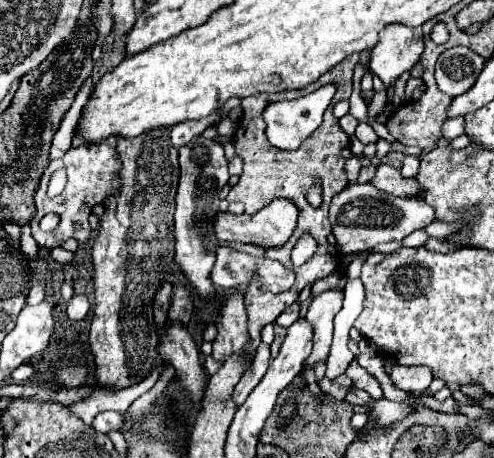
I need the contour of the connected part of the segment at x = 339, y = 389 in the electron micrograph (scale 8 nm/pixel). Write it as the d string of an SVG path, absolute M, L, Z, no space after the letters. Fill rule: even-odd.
M340 375L340 377L336 377L336 379L322 379L322 381L318 381L318 385L320 385L320 389L326 393L326 395L330 395L336 403L342 403L344 401L344 397L346 397L346 391L352 387L352 381L350 381L350 377L348 375Z

